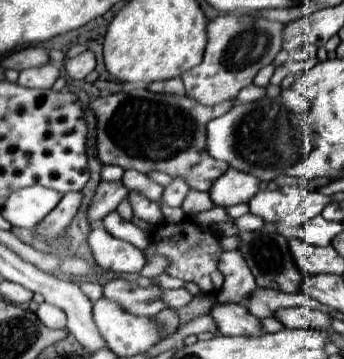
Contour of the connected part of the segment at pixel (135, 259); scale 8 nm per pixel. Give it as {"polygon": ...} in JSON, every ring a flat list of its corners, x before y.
{"polygon":[[94,226,88,234,88,246,96,264,114,274,140,272,146,258,144,252,124,240,114,238,102,226]]}

